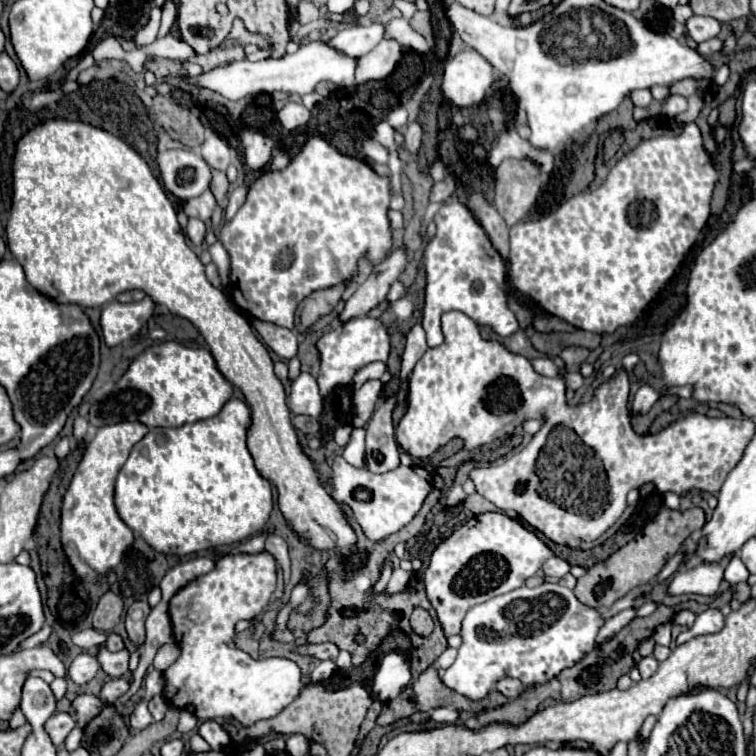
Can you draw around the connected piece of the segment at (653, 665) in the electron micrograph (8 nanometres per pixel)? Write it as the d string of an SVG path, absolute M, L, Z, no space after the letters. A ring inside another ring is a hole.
M649 656L649 658L643 658L637 666L639 666L639 672L641 672L641 678L649 678L649 676L655 674L659 662L653 656Z

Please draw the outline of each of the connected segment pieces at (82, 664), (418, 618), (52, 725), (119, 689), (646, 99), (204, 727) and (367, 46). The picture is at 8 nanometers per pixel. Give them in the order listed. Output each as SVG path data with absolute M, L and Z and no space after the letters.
M87 652L87 654L79 654L71 666L67 668L67 676L75 682L75 684L85 684L89 682L99 670L99 662L95 658L93 652Z
M415 608L413 614L411 614L411 618L409 618L409 622L411 622L413 630L419 632L421 636L429 636L431 630L433 630L433 620L431 620L431 616L423 608Z
M61 712L61 714L53 714L53 716L47 720L45 730L47 730L47 734L49 734L51 742L53 742L55 746L61 746L61 744L63 744L63 740L67 738L67 734L71 732L71 728L73 728L73 726L75 726L73 716L71 716L71 714Z
M115 678L115 680L107 680L99 692L99 698L105 706L111 706L119 696L123 696L129 690L129 680L125 678Z
M647 88L645 90L633 90L629 94L629 98L631 98L633 106L649 106L649 102L653 100L653 96L651 96L651 92Z
M209 720L209 722L203 722L199 726L199 734L209 742L209 746L215 750L215 752L223 752L223 748L229 744L229 734L221 728L219 722L215 720Z
M373 22L367 26L345 26L343 30L339 30L329 44L349 56L363 56L367 52L371 52L385 36L385 24L383 22Z

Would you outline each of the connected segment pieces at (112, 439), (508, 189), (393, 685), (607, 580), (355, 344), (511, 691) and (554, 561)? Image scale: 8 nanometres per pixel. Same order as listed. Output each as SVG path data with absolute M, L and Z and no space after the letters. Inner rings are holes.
M119 422L111 426L101 426L95 438L87 444L85 454L73 474L73 480L63 496L61 508L61 544L63 550L85 582L97 582L123 558L123 552L133 544L131 528L119 518L113 504L115 478L125 464L131 448L149 432L141 422Z
M507 158L499 164L493 204L507 226L513 226L525 218L537 200L539 188L541 180L535 162Z
M387 654L373 678L373 698L381 700L381 702L389 702L393 698L397 698L403 688L411 682L411 670L409 670L409 662L401 656L401 654Z
M695 506L689 508L685 512L681 510L669 510L663 508L645 528L643 532L633 538L631 542L627 542L623 548L619 548L615 554L611 554L607 560L597 562L595 566L591 566L579 580L575 586L575 596L593 608L607 608L611 606L615 600L619 600L621 596L625 596L627 592L631 592L631 588L647 584L649 580L653 580L659 570L665 566L665 562L677 554L679 546L683 544L683 540L687 536L691 536L693 532L701 530L705 524L705 512Z
M361 316L361 318L351 318L343 324L335 324L329 332L325 332L319 340L317 340L317 352L321 358L321 372L317 376L319 382L319 392L323 396L329 396L331 390L335 386L345 386L351 382L351 378L355 376L355 372L375 360L385 362L389 356L389 336L385 326L381 324L379 318L371 318L371 316Z
M503 678L497 682L497 690L507 698L507 700L513 700L517 698L519 694L523 694L525 686L519 682L519 680L513 680L513 678Z
M551 556L551 558L547 558L547 562L543 562L543 572L545 572L545 576L561 578L561 576L565 576L565 574L569 572L569 568L571 568L571 566L569 566L565 560L557 558L557 556Z

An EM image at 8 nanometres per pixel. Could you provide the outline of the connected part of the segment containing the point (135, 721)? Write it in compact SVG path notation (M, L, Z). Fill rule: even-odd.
M141 702L141 704L133 710L133 714L131 714L131 718L129 718L129 726L135 728L135 730L143 730L143 728L147 728L151 722L153 722L153 716L149 714L147 704Z

